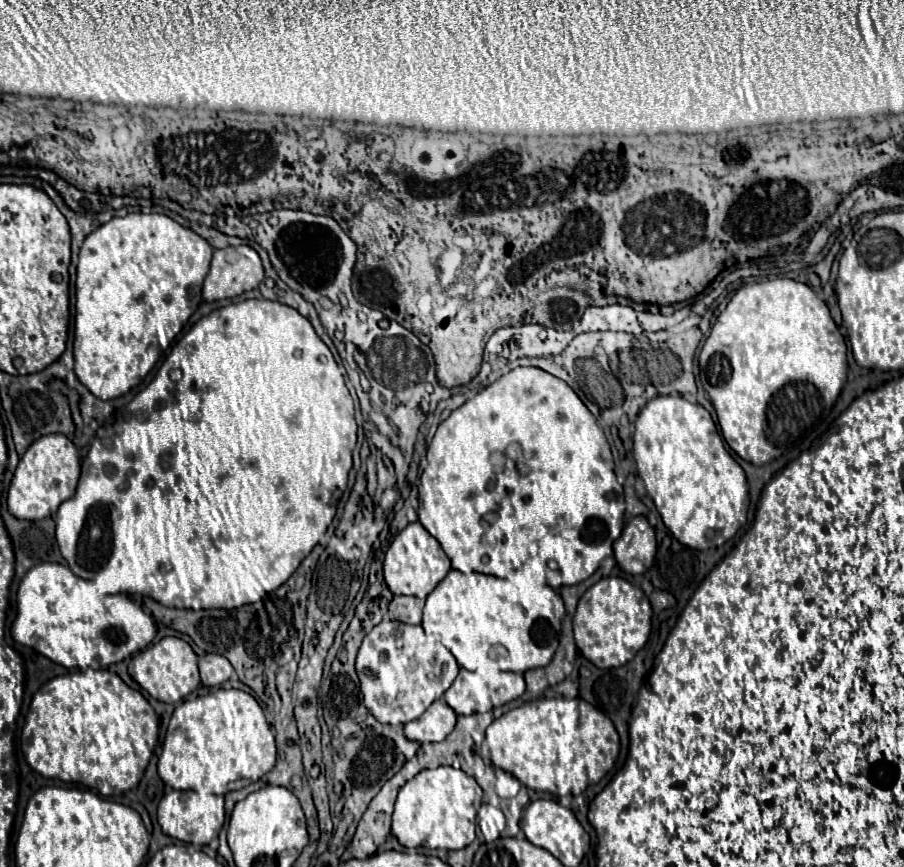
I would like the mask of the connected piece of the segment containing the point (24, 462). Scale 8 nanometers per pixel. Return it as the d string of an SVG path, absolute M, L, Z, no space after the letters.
M59 432L41 436L21 456L19 466L13 474L7 496L9 512L21 520L43 520L47 516L53 516L59 504L73 496L77 480L79 480L79 456L75 444L67 436L61 436Z

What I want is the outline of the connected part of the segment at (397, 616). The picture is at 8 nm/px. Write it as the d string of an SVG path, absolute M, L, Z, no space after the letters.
M395 596L389 604L389 618L405 624L421 624L423 616L423 600L417 600L417 596Z

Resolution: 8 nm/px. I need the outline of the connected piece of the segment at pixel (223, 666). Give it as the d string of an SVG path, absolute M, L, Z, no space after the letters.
M205 654L199 658L199 672L203 686L219 686L233 674L231 662L221 654Z

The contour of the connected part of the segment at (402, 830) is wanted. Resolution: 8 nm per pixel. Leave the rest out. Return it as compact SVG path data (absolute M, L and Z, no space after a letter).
M453 766L421 770L397 796L393 811L393 836L405 848L445 848L459 850L476 838L477 812L483 791L475 778Z

